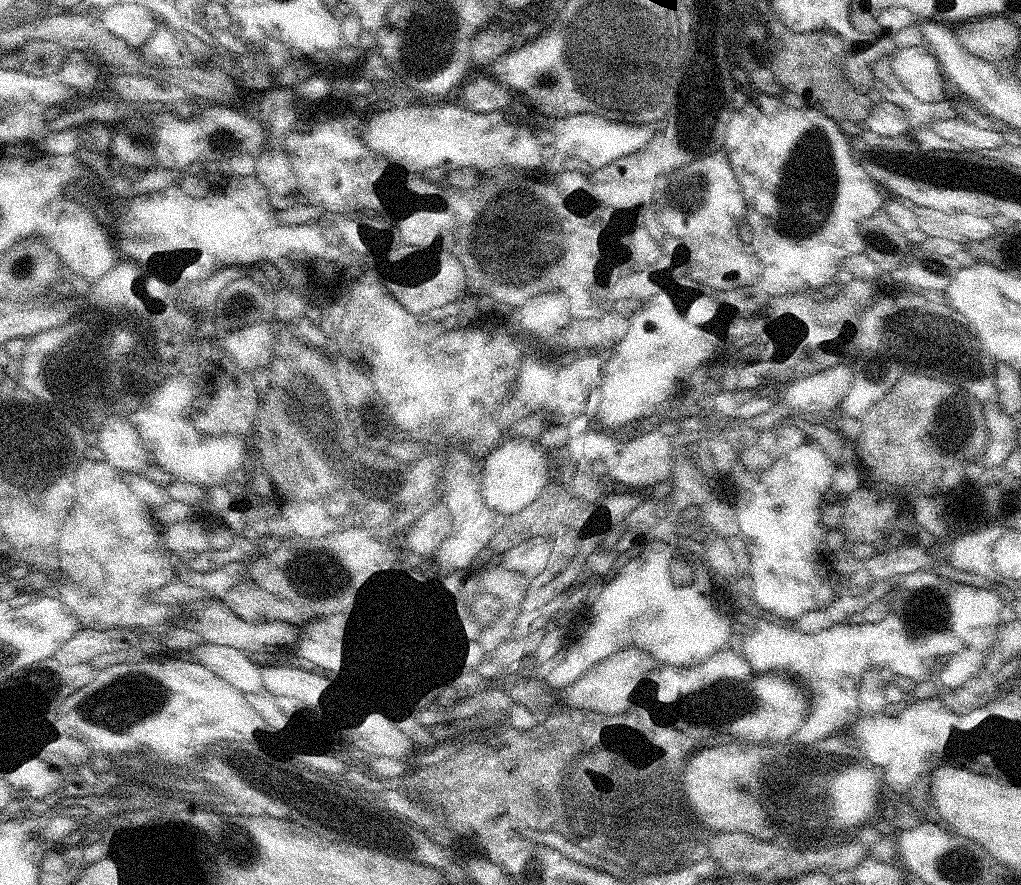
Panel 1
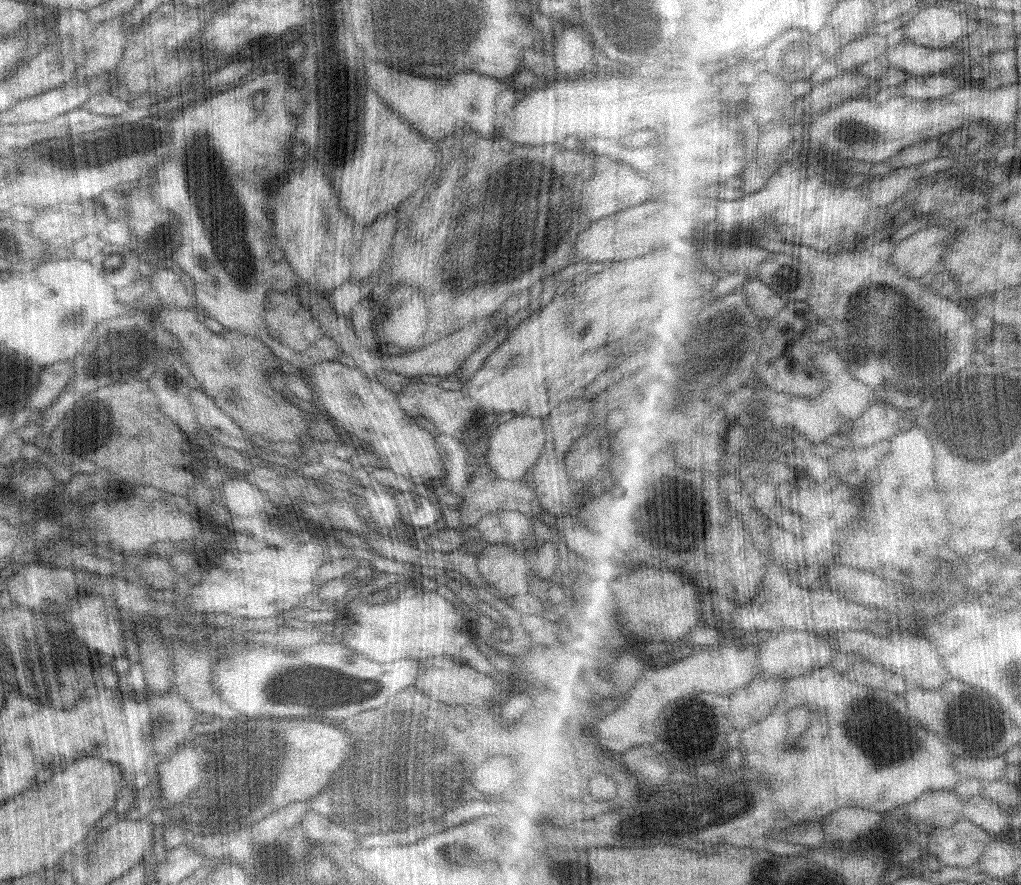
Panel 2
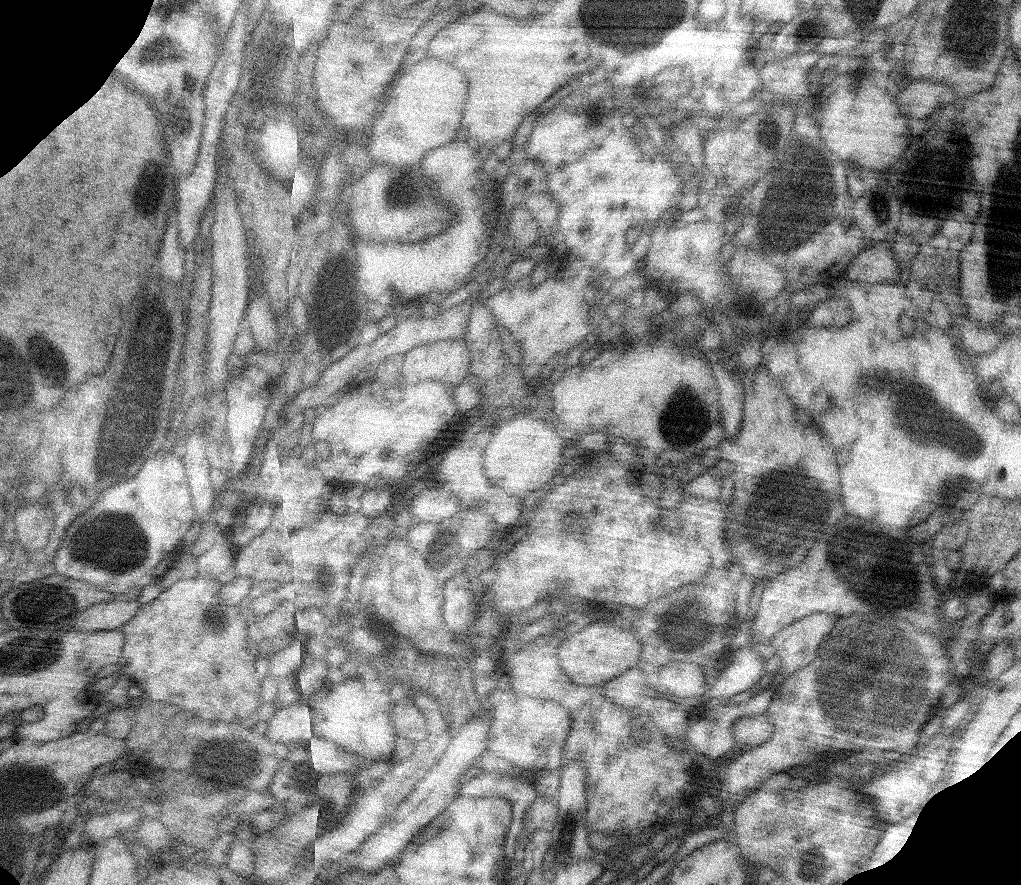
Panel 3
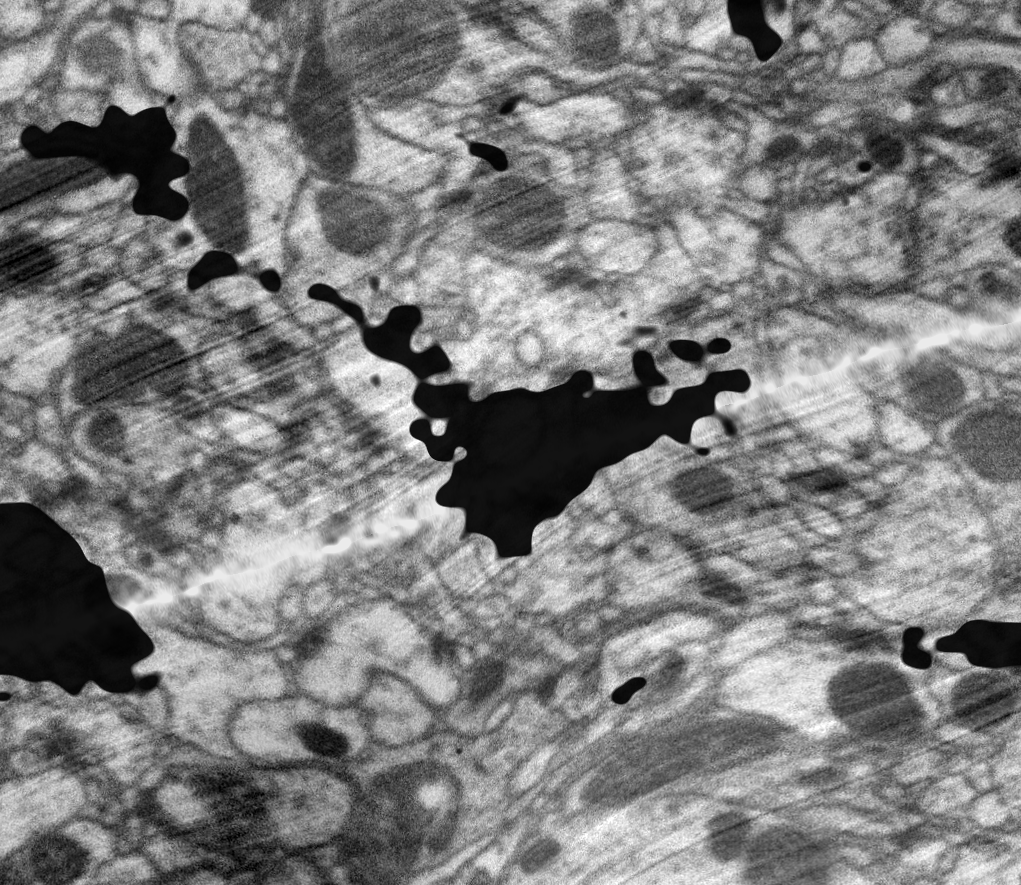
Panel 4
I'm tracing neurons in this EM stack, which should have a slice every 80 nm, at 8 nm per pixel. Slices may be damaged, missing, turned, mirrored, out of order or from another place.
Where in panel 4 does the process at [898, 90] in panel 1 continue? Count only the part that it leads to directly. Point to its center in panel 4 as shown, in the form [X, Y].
[83, 109]

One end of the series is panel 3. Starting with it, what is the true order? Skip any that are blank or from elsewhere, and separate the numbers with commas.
3, 4, 1, 2

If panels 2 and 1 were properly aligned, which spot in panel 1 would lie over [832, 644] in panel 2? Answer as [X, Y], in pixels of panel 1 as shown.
[174, 643]

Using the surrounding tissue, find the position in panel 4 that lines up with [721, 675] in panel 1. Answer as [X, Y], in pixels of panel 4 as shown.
[311, 707]

